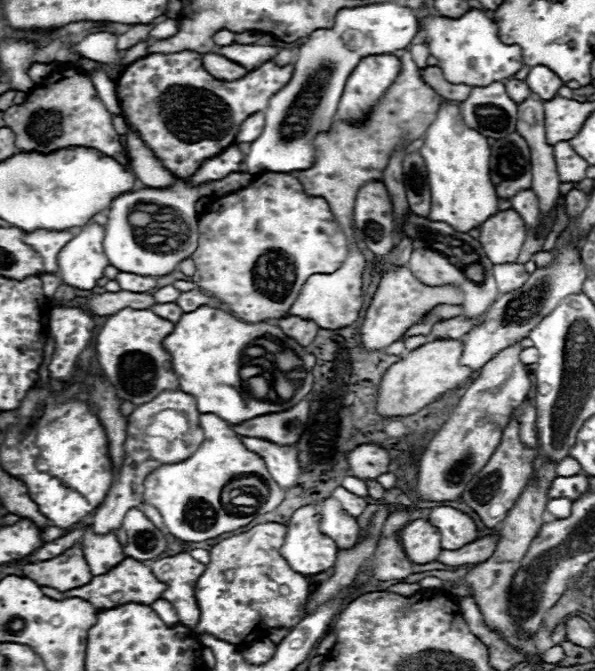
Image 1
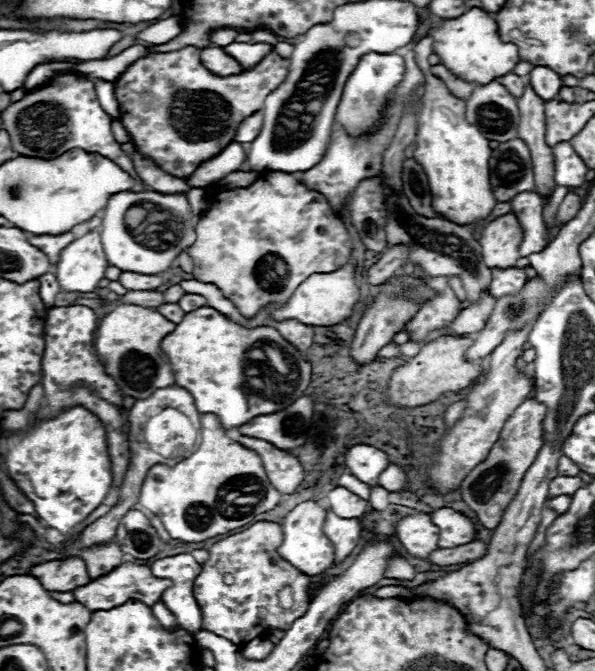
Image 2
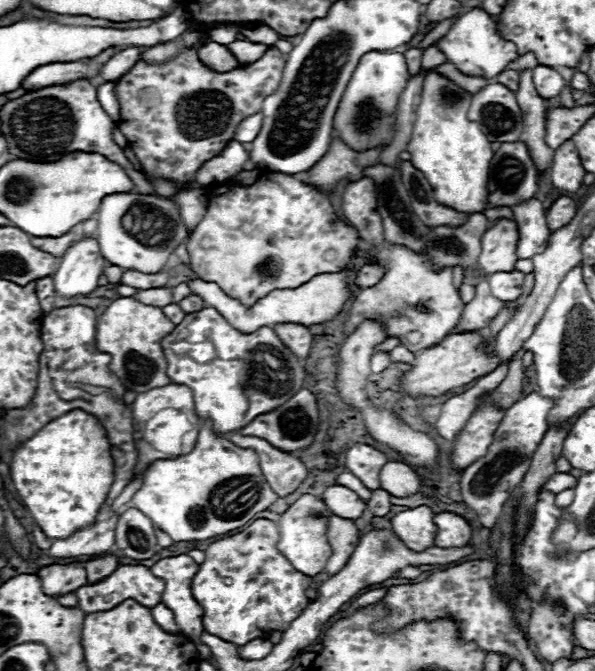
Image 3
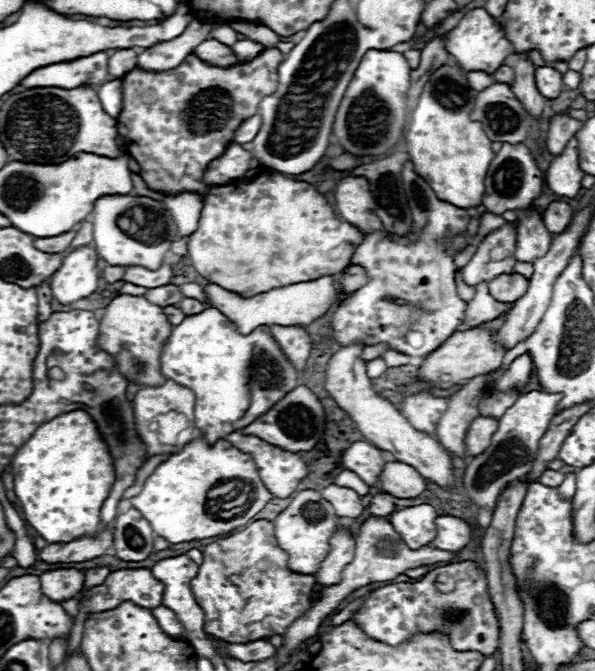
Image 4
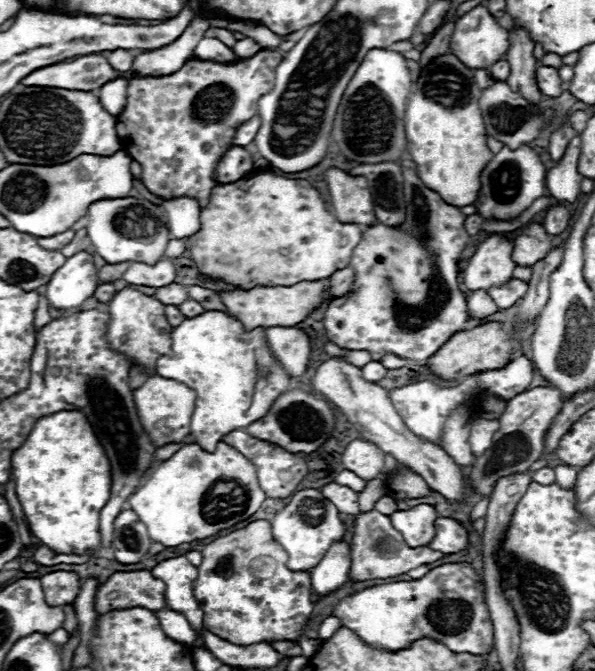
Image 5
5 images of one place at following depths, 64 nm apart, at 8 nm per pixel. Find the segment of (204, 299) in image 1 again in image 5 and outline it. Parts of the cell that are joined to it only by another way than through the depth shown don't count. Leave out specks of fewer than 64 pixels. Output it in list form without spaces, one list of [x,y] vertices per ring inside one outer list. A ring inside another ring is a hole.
[[[188,300],[188,302],[180,304],[180,312],[182,312],[186,318],[194,318],[194,316],[202,314],[202,312],[204,312],[204,308],[202,308],[196,300]]]

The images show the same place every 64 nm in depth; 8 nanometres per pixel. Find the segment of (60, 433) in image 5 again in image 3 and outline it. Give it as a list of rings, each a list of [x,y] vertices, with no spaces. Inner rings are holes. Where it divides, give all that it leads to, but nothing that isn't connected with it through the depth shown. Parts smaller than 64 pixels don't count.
[[[72,410],[48,422],[30,440],[26,440],[22,446],[14,450],[10,462],[10,476],[24,508],[32,514],[34,522],[42,528],[42,532],[48,538],[56,538],[56,540],[70,538],[74,532],[84,530],[96,522],[98,512],[114,482],[114,462],[104,428],[92,414],[84,410]]]

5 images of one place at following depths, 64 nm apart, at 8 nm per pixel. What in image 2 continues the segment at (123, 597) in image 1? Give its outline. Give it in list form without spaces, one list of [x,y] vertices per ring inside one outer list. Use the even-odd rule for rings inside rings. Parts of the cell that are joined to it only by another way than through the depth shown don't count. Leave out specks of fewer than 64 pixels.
[[[126,562],[126,564],[120,564],[116,570],[108,572],[106,576],[100,576],[100,578],[92,580],[90,584],[80,586],[80,588],[76,588],[72,592],[74,592],[76,602],[84,604],[90,612],[96,612],[96,610],[110,610],[110,608],[120,606],[120,604],[124,604],[128,600],[140,600],[146,606],[154,606],[156,602],[160,602],[160,596],[162,596],[162,592],[166,588],[168,588],[168,582],[164,582],[164,578],[152,576],[148,566]]]

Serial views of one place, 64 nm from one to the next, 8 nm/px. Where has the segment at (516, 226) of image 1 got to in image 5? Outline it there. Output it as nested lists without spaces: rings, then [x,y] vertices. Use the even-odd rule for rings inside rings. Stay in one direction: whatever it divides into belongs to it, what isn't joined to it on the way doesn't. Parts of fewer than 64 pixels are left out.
[[[490,236],[486,238],[476,254],[472,256],[470,264],[462,270],[462,282],[468,290],[490,290],[492,286],[502,286],[512,278],[514,260],[512,260],[514,244],[500,238]]]

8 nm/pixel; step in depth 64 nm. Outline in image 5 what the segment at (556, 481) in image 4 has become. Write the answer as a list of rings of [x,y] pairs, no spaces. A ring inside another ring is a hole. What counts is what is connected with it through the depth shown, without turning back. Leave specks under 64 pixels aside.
[[[540,468],[532,474],[532,480],[538,482],[538,484],[552,484],[556,480],[556,476],[554,476],[552,468]]]

